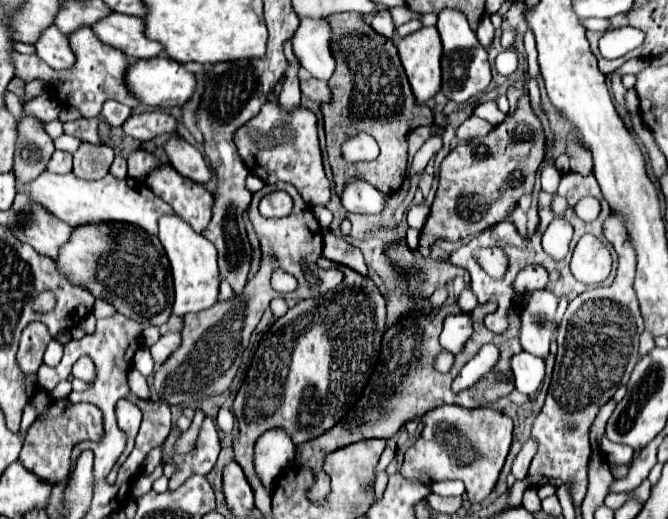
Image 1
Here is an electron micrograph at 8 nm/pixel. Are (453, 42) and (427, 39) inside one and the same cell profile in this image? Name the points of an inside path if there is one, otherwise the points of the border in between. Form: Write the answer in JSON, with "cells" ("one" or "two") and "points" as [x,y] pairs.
{"cells":"two","points":[[437,26],[438,33],[441,37],[441,44],[443,45],[443,55],[441,62],[442,86],[440,94]]}

